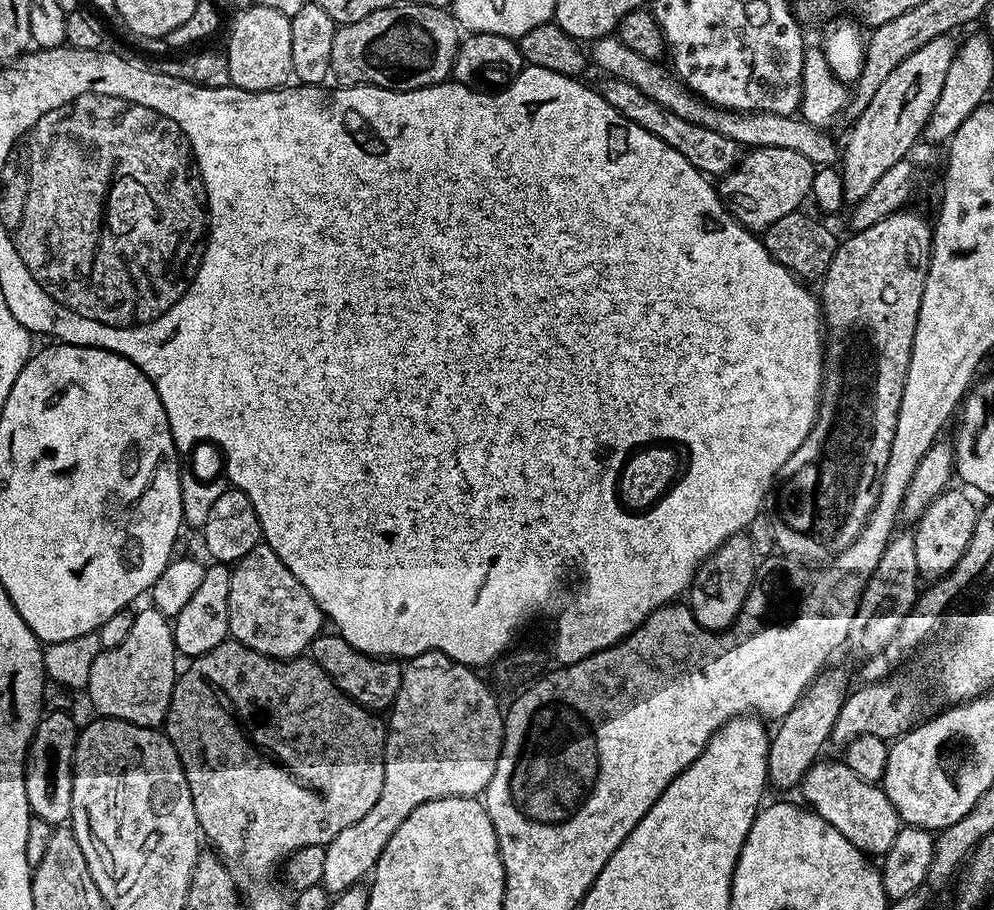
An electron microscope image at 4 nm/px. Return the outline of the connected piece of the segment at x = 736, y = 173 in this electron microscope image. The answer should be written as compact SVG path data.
M753 148L745 151L740 163L719 181L720 199L742 227L760 234L778 222L778 218L797 211L803 205L800 203L811 197L817 169L817 165L798 150Z

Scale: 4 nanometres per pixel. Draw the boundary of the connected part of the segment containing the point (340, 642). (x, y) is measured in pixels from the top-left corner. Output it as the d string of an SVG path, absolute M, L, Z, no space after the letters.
M339 634L317 636L312 641L310 656L322 666L322 670L326 670L326 674L336 683L336 687L347 694L355 704L361 704L369 710L388 710L396 701L402 682L402 668L395 659L367 656L364 652L354 650L354 646L350 646L350 642L343 640Z

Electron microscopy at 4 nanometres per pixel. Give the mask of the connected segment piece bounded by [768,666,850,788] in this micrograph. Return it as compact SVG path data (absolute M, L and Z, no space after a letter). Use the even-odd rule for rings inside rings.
M829 667L820 673L804 691L800 701L775 725L768 745L768 784L776 788L792 788L803 781L812 765L821 759L820 751L832 738L834 722L850 695L848 676L840 668Z

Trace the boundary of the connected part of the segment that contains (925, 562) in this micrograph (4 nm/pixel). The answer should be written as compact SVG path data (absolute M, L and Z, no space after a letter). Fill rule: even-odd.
M949 490L943 492L914 524L914 551L918 554L918 570L925 577L939 578L954 570L955 564L970 544L978 513L969 493ZM965 492L965 493L964 493Z

